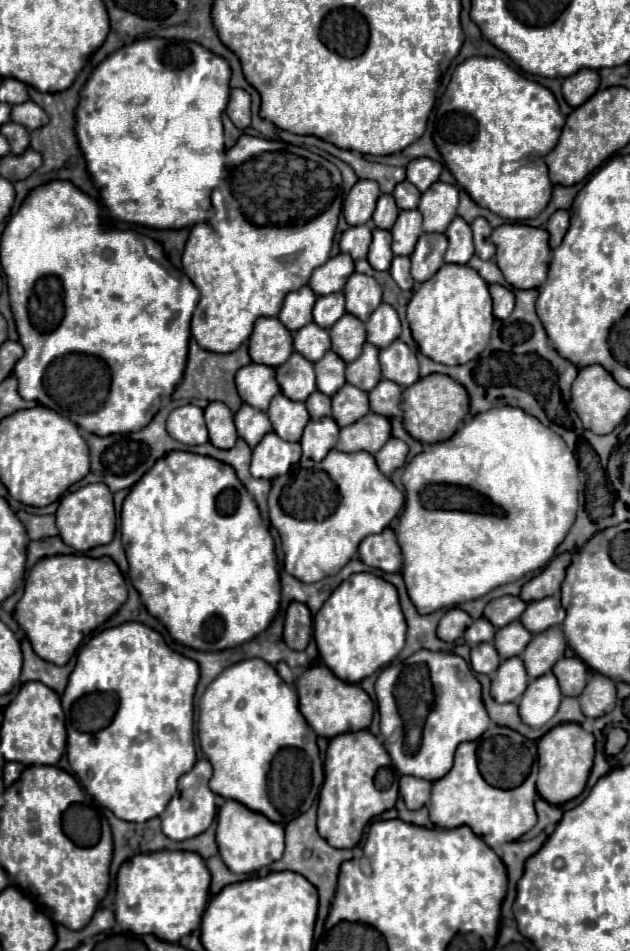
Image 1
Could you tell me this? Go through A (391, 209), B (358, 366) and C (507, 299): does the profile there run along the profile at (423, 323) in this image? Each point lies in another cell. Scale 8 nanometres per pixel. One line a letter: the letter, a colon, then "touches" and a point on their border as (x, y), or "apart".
A: apart
B: apart
C: touches (492, 301)

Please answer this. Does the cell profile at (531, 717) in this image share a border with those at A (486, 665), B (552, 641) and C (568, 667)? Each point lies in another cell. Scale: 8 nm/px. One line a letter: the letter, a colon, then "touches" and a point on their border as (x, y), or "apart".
A: apart
B: touches (539, 676)
C: touches (558, 683)

